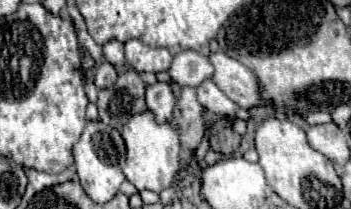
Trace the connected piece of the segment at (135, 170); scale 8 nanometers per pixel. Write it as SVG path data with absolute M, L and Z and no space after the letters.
M148 110L138 116L132 116L124 124L122 138L124 138L126 150L128 150L124 174L138 190L162 192L164 188L172 186L174 182L178 182L186 176L186 170L178 168L178 150L180 150L178 132L174 128L170 128L170 124L156 124L154 116Z

